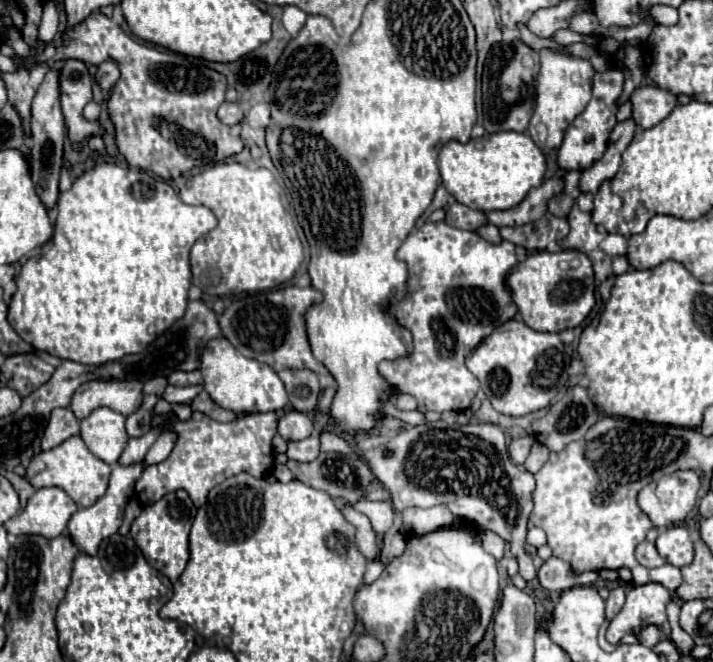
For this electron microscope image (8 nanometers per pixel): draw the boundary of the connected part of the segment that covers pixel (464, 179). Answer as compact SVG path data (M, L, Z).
M496 132L472 138L466 144L450 140L438 154L444 188L464 206L480 212L508 210L520 204L532 188L544 182L546 158L534 140L520 132Z

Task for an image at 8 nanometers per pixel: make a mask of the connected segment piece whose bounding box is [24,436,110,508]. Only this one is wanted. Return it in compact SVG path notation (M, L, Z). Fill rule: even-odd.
M70 436L62 444L50 450L42 450L30 460L30 466L26 468L26 480L34 488L44 488L44 486L58 486L62 488L80 508L92 506L100 496L104 496L104 490L108 488L108 476L110 476L110 466L96 458L86 444L82 442L80 436Z

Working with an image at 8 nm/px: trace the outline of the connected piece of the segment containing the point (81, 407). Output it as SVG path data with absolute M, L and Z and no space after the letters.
M92 380L82 384L70 402L70 410L78 420L96 408L112 408L124 416L136 412L142 404L144 384L140 380Z

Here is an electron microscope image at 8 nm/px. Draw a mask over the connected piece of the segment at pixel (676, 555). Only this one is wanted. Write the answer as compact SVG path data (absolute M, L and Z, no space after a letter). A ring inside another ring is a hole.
M670 526L666 530L660 530L656 538L656 548L666 562L678 568L688 566L688 562L692 562L694 558L694 546L684 526Z

